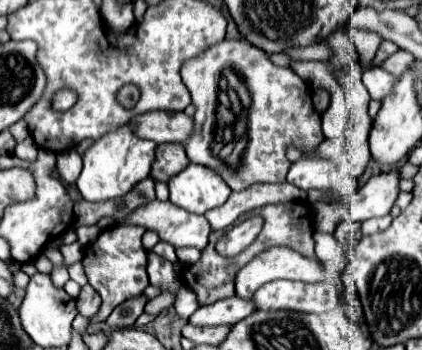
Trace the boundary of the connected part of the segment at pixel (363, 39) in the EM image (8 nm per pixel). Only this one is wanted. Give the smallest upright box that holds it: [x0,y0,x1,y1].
[348,27,382,65]

